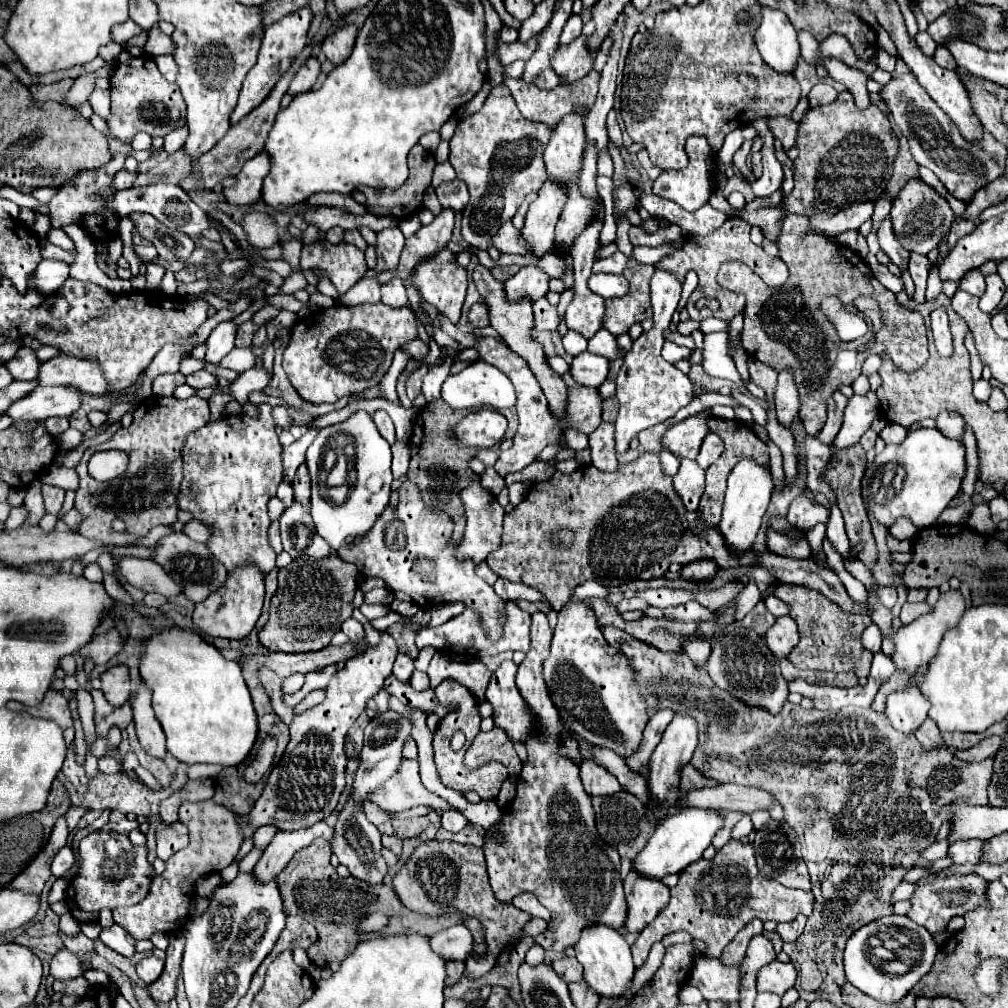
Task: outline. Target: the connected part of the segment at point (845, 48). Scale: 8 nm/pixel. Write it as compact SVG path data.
M832 34L824 42L820 42L820 58L836 58L836 60L842 60L844 64L854 66L854 68L860 68L866 74L872 74L876 70L874 58L872 60L860 60L860 58L856 58L852 54L850 42L844 36L840 36L840 34Z

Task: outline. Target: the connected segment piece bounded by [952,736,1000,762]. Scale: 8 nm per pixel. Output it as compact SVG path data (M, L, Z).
M990 736L968 750L952 750L952 752L964 762L982 762L982 760L994 756L998 748L1000 748L1000 736Z

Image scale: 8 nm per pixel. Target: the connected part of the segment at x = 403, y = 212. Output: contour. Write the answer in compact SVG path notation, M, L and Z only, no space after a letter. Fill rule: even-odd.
M416 144L410 154L408 154L408 166L410 166L410 176L404 182L404 186L392 190L392 194L388 194L388 190L366 190L366 194L372 194L372 198L368 196L366 206L368 212L378 214L378 216L394 216L394 218L404 218L404 216L412 216L418 212L418 208L422 208L422 196L426 192L426 188L430 186L432 180L432 170L436 166L434 156L424 150L420 144Z

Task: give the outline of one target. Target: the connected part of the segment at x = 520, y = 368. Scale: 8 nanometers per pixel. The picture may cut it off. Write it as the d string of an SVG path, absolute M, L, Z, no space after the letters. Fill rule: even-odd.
M480 338L478 344L476 344L476 350L480 352L480 360L484 360L484 362L496 366L496 368L500 368L512 380L512 384L516 388L516 396L518 396L516 408L518 408L520 426L518 426L518 432L514 436L514 446L510 450L506 450L506 452L500 452L500 458L494 464L496 472L504 478L506 474L518 472L518 470L526 468L528 464L532 464L538 458L538 454L548 444L562 442L562 434L560 434L560 428L556 426L556 420L552 418L552 412L548 408L548 402L544 398L544 392L540 390L540 386L536 382L536 376L532 374L532 370L528 368L528 364L518 354L514 354L508 346L496 342L494 338Z

